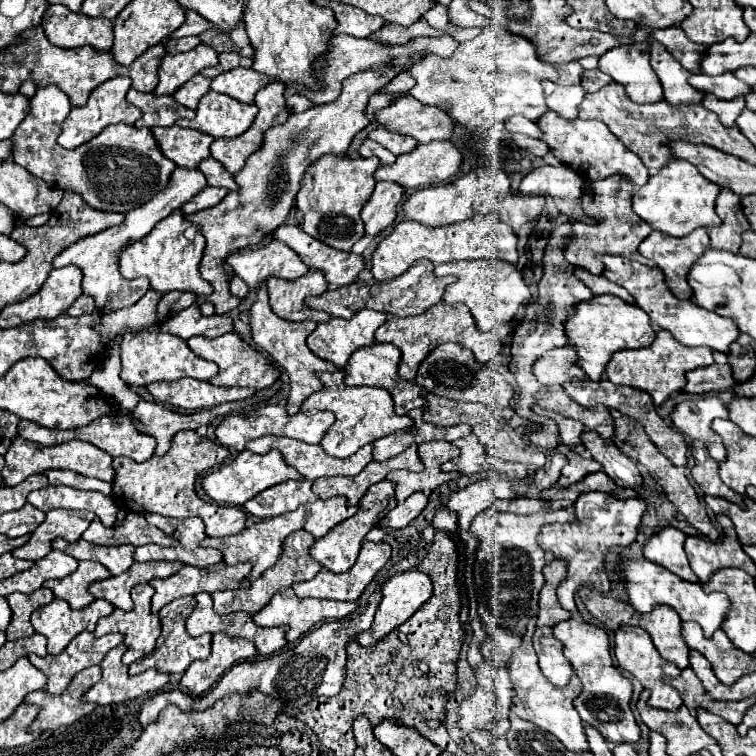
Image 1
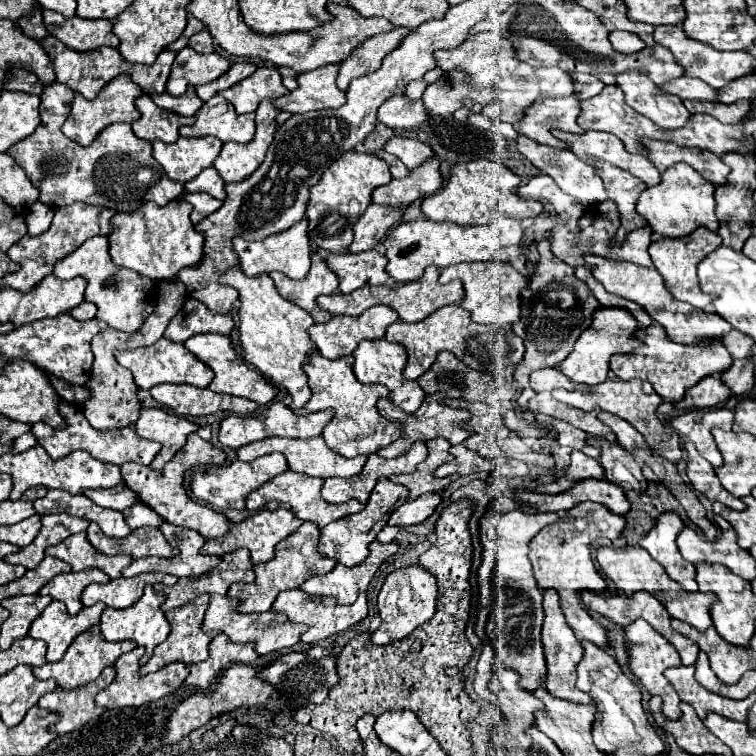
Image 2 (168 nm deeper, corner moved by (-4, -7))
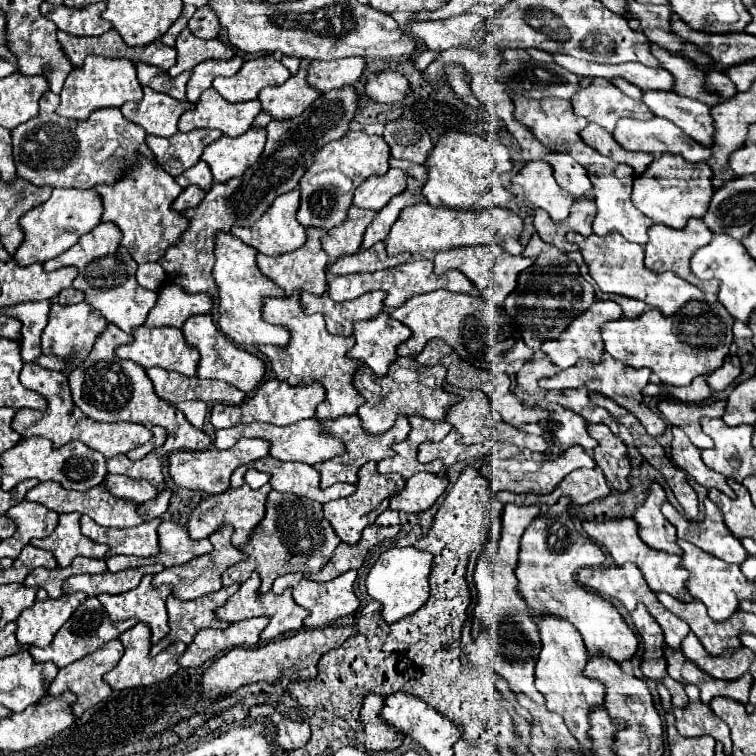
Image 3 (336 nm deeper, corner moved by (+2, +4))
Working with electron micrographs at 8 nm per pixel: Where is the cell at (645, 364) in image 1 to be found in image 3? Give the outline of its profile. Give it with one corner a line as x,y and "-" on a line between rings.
689,302
681,312
665,318
659,310
647,310
637,318
605,322
601,336
605,352
631,368
651,368
667,386
685,386
699,374
709,374
723,364
733,342
733,316
719,302

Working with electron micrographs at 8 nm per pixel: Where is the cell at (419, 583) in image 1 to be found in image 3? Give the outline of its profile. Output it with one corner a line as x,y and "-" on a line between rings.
411,546
391,548
383,552
367,576
367,594
381,604
381,618
393,624
405,616
415,614
429,596
429,572
431,572
431,552
421,552

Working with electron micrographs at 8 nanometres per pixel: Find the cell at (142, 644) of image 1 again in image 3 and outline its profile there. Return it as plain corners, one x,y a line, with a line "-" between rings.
145,574
141,584
135,590
129,590
125,594
99,594
99,602
107,610
109,618
113,622
135,618
139,622
145,622
151,630
151,644
157,644
161,638
169,634
167,624
167,610
165,600
171,594
171,586
151,586
153,576

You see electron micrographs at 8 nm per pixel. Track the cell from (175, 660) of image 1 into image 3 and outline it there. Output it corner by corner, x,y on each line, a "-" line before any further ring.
233,584
229,588
221,588
219,592
205,594
197,600
177,600
175,596
167,598
167,614
169,614
169,626
171,632
167,638
159,640
151,646
151,654
159,654
163,648
175,642
191,644
195,634
203,628
227,628
229,622
221,622
213,616
213,608
217,604
225,604
225,600
239,588
239,584

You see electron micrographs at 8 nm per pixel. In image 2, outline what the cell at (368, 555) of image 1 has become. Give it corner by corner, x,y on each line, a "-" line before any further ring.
373,541
369,547
369,557
355,565
355,567
345,567
345,565
335,565
335,569
323,577
311,577
309,581
305,581
301,585
301,589
309,595
329,595
333,599
337,599
337,603
343,605
351,605
357,599
357,591
365,591
369,581
373,579
375,571
379,569
379,565
391,557
393,553
397,553
399,545
393,543
379,543

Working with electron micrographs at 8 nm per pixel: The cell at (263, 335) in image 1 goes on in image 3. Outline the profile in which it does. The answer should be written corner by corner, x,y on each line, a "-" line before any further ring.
227,232
217,234
217,246
215,246
215,266
213,266
213,278
219,286
219,328
225,336
229,336
233,342
243,346
261,346
271,344
285,348
289,344
289,332
283,326
273,326
263,320
261,308
265,298
285,298
285,292
277,288
277,284
269,282
261,270
257,270
257,252
237,240
235,236

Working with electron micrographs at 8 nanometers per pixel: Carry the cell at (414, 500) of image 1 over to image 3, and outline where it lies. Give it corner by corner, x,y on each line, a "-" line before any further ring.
415,474
407,480
405,488
389,500
389,508
397,512
423,512
433,506
433,502
445,492
447,478
439,478
437,474

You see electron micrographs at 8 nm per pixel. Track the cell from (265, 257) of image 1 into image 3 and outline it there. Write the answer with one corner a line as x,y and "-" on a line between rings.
299,190
287,192
285,196
279,196
269,212
257,220
251,228
231,228
231,234
241,238
247,246
253,246
257,252
267,254
267,256
283,256
289,254
305,244
305,228
297,222
297,210
299,210

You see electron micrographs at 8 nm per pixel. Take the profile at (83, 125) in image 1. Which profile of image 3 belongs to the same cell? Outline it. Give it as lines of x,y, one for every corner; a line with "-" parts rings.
89,56
85,58
81,68
75,68
69,72
63,90
61,90
61,104
57,108
57,114
71,120
87,120
91,112
99,108
119,108
125,102
137,102
141,100
141,84
135,74
135,64
125,58
101,58
101,56

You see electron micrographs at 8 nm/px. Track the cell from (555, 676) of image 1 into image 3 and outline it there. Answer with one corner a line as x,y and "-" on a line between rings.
541,616
537,620
539,632
541,632
541,654
535,666
535,688
545,696
545,706
551,712
557,712
563,716
567,728
577,738
581,748
589,748
589,736
587,736
587,712
593,704
603,704
605,688
597,684
595,680
589,680
581,676
581,664
587,660
587,650
581,640
581,634
563,618
557,616

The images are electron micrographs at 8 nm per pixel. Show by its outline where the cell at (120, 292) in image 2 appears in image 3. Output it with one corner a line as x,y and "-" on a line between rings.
95,226
91,232
83,234
79,238
79,242
75,246
71,246
67,252
45,262
43,268
47,272
53,272
63,266
75,266
79,270
79,276
75,278
73,288
81,290
85,294
85,302
91,304
93,308
97,308
107,318
107,322
111,322
117,328
121,328
123,332
131,334
137,326
141,326
145,322
145,316
157,302
157,292
151,292
151,290
145,290
143,286
139,286
139,282
135,280
137,262
133,262
133,258
125,258
125,254
121,256
119,246
97,246
97,238
99,238
99,226

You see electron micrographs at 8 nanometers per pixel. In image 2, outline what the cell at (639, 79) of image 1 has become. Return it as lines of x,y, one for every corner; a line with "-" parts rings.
625,71
617,75
617,85
625,93
627,105
635,107
637,113
643,113
661,129
681,129
691,119
691,113
679,97
661,91
641,71

